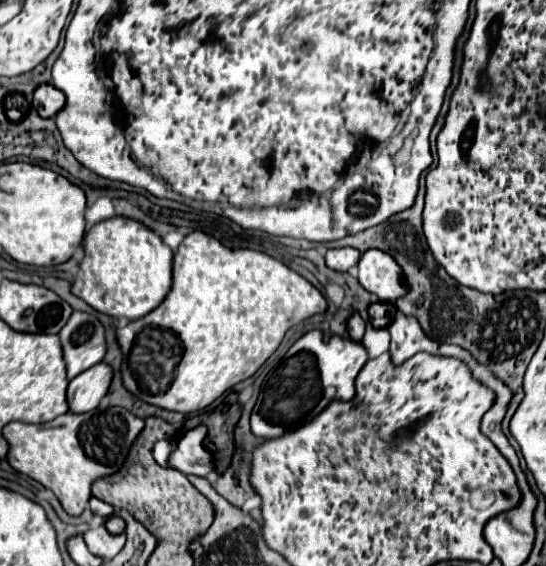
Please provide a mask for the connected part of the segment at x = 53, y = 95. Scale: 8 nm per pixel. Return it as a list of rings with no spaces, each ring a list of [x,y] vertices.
[[[41,84],[37,90],[35,90],[35,96],[33,96],[33,106],[35,110],[39,112],[39,116],[43,118],[53,118],[59,108],[63,108],[65,104],[65,96],[51,84]]]

